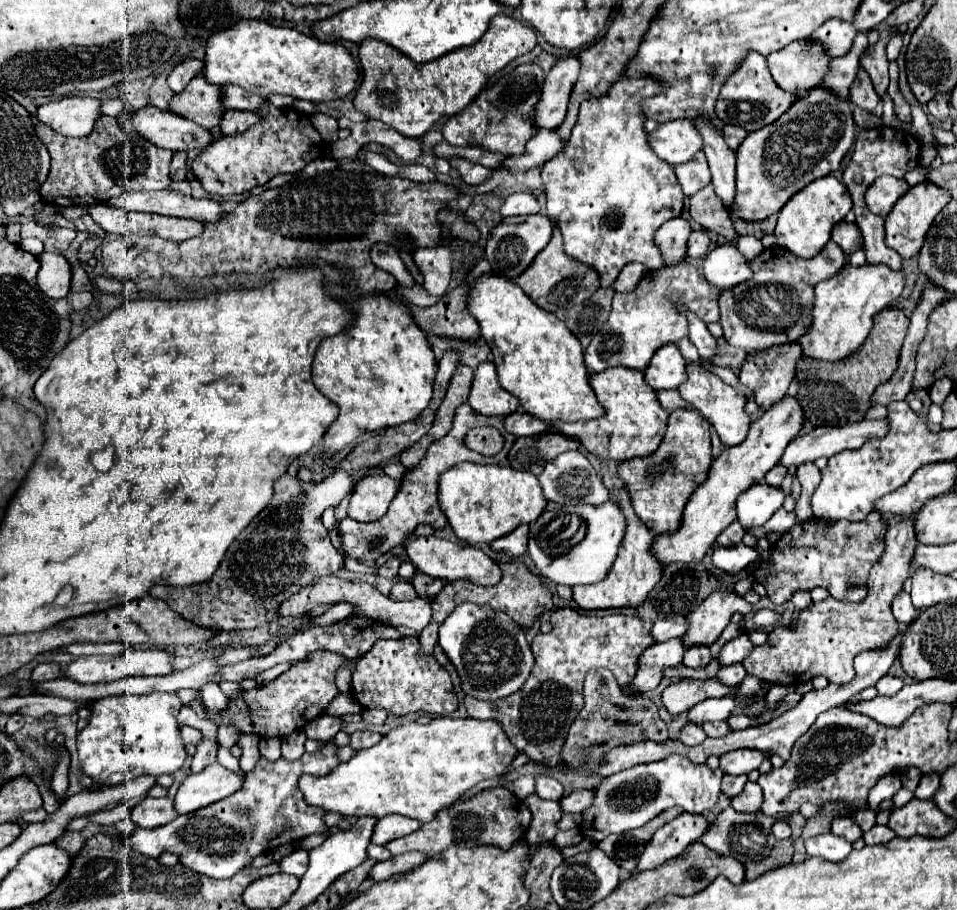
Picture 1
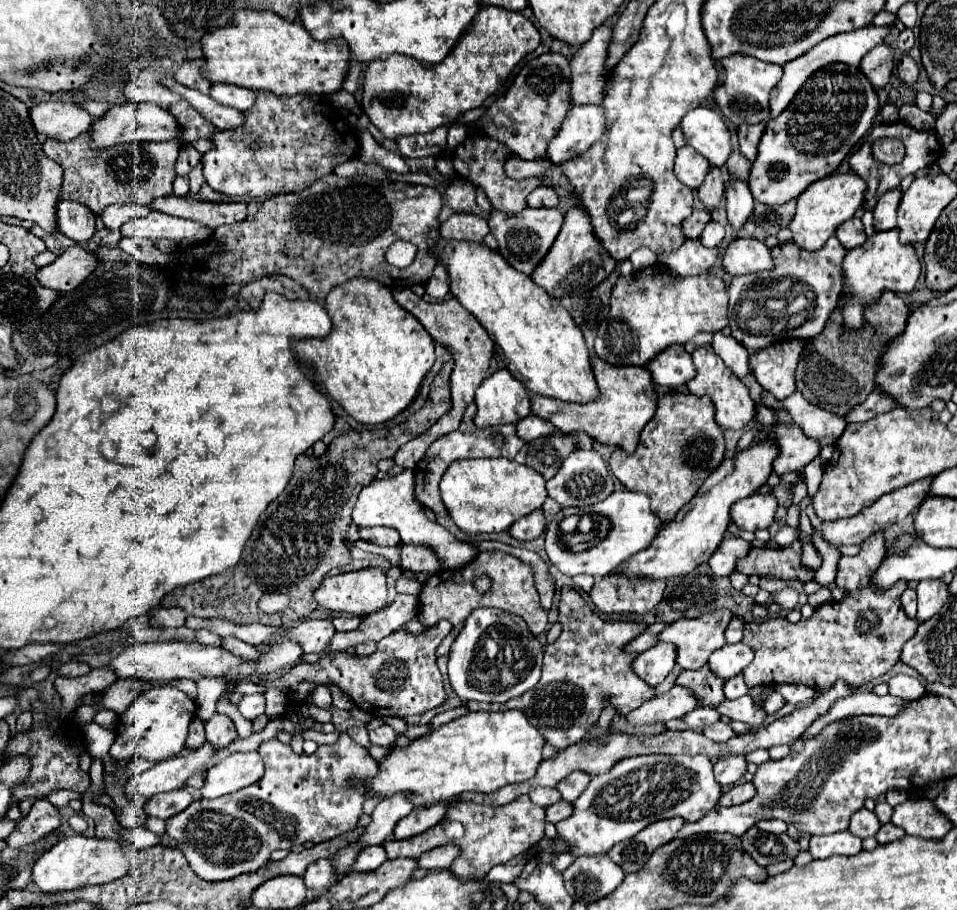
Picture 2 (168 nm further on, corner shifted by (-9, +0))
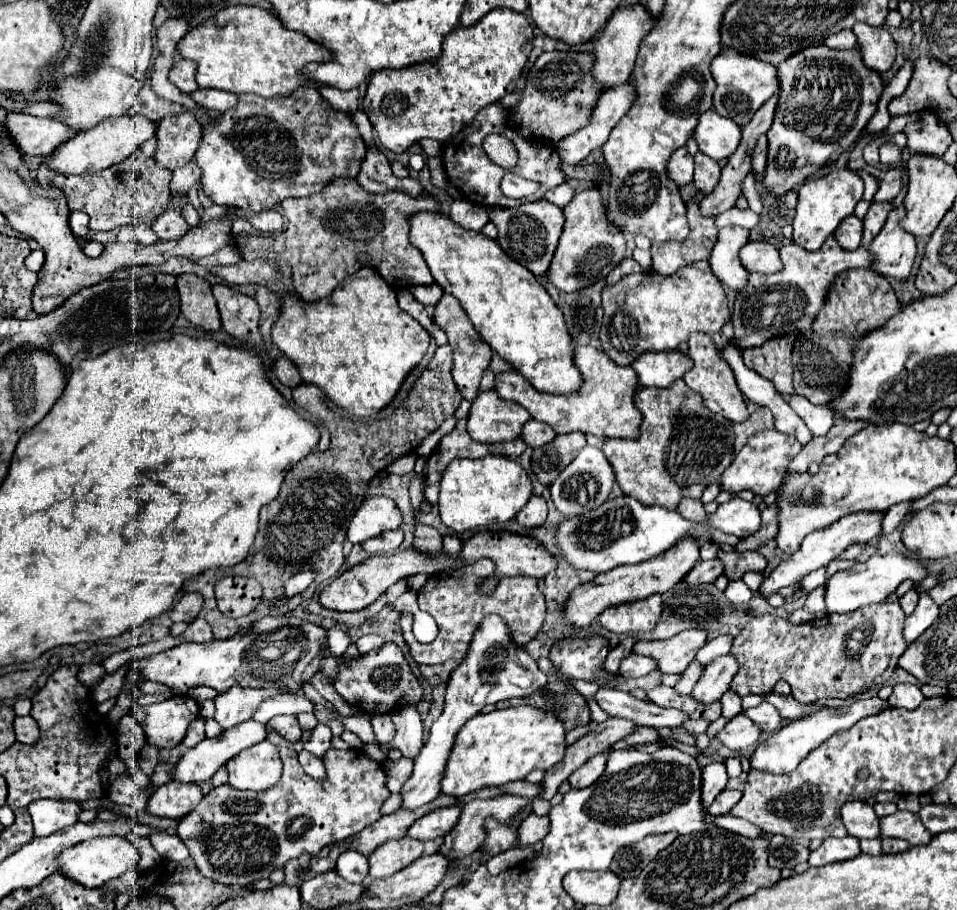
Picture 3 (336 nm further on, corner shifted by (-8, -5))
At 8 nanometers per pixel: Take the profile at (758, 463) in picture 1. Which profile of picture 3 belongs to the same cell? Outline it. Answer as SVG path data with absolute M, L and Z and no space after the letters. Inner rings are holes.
M687 537L687 539L683 539L683 543L675 543L675 547L671 547L671 551L665 551L663 555L657 555L655 559L647 559L647 563L623 565L623 567L615 567L607 573L599 573L593 581L579 585L571 593L569 601L565 603L563 617L579 627L589 627L599 617L599 613L607 607L621 605L627 601L637 601L637 599L649 597L653 593L669 591L687 575L687 571L691 571L691 567L695 567L695 563L699 561L699 547L701 545L697 539Z

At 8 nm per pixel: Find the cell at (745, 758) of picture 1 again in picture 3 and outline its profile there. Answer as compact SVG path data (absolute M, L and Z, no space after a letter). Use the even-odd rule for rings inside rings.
M709 763L707 767L703 767L703 807L707 809L711 805L711 801L725 789L729 781L725 763Z

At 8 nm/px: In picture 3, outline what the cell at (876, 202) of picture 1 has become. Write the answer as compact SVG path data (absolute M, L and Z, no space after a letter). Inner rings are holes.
M871 203L865 219L863 219L863 247L871 243L871 239L883 229L883 223L887 221L887 215L895 209L893 203Z

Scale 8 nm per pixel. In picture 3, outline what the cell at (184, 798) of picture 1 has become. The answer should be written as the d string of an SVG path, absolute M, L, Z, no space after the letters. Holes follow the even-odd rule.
M269 741L257 743L241 751L227 763L229 781L227 785L235 789L249 789L249 791L263 791L271 787L281 777L281 761L277 755L277 747Z

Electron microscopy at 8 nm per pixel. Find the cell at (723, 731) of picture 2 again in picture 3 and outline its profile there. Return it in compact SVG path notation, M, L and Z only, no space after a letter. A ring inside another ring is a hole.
M737 715L715 735L715 739L733 751L743 751L759 741L759 733L761 731L747 717Z

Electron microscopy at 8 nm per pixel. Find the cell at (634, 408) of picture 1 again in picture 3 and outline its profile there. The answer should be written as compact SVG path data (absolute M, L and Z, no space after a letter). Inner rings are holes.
M575 347L575 365L579 367L585 383L577 393L569 395L551 395L539 393L525 381L517 371L501 373L495 379L495 391L505 401L515 401L523 405L533 419L547 423L557 433L591 433L603 439L639 439L641 431L641 413L635 407L635 393L639 391L639 377L633 367L615 365L603 351L595 347Z

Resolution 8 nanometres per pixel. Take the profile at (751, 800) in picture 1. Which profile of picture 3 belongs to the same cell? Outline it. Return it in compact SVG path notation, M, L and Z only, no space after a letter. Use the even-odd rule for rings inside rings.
M725 789L723 793L717 795L717 799L711 803L711 807L707 811L711 815L725 815L735 803L739 803L741 797L743 797L743 791L729 791L729 789Z

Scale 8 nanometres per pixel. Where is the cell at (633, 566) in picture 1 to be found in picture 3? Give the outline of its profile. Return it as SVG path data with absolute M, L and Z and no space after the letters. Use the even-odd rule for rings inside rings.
M651 595L641 601L631 601L605 609L599 623L613 633L651 631L661 617L661 595Z

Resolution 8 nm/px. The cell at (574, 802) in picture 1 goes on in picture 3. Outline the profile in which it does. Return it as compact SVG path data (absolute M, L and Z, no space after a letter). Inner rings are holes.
M531 813L519 827L519 845L531 845L541 841L549 833L549 817L539 817Z

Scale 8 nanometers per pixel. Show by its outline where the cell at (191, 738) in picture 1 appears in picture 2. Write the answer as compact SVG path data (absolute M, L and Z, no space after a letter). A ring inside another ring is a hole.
M194 718L192 724L190 724L190 734L188 734L188 740L186 740L186 748L194 750L204 740L206 740L206 736L204 736L204 722L200 718Z

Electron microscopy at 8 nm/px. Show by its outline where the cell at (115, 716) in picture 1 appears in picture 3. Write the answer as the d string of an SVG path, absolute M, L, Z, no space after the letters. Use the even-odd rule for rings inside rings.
M175 695L153 705L135 705L131 715L145 731L145 741L157 749L177 747L191 721L199 717L199 703L187 695Z

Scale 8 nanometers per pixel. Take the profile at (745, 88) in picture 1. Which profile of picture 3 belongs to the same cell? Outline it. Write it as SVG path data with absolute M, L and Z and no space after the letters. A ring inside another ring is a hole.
M723 49L711 63L713 79L717 89L713 93L713 109L727 119L733 119L739 127L745 127L751 115L779 89L779 77L775 75L777 67L771 63L763 63L755 57L741 55L735 49Z

